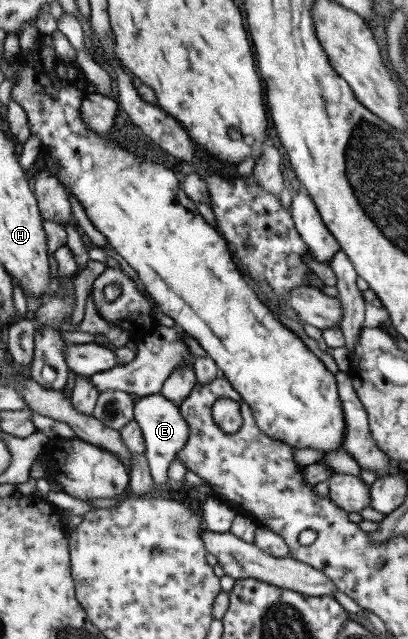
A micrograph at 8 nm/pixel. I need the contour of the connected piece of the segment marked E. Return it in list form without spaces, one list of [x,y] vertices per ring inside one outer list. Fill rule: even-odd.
[[[154,393],[146,395],[133,403],[133,420],[140,428],[144,443],[145,443],[145,460],[149,467],[149,473],[153,481],[153,496],[168,497],[170,492],[166,489],[167,470],[170,462],[175,458],[176,452],[187,440],[188,426],[183,420],[178,406],[174,405],[168,398]]]

